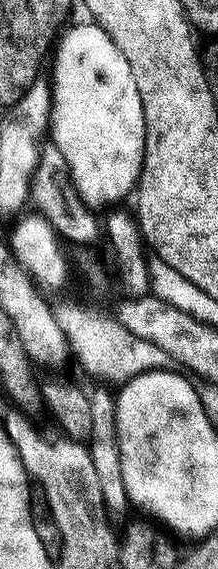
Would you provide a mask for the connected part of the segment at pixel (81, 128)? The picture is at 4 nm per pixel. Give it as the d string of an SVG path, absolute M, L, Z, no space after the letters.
M87 23L88 25L78 25L74 31L65 39L56 67L50 76L50 86L52 94L52 112L50 137L58 147L58 151L62 151L62 155L66 159L68 168L72 170L72 181L76 184L76 190L79 191L80 197L85 203L91 203L93 206L104 205L107 201L120 201L124 196L131 194L138 184L138 178L134 175L134 163L139 162L139 130L140 130L140 107L134 107L127 101L130 91L135 90L134 75L130 75L130 69L123 56L110 39L106 35L106 31L98 23Z

